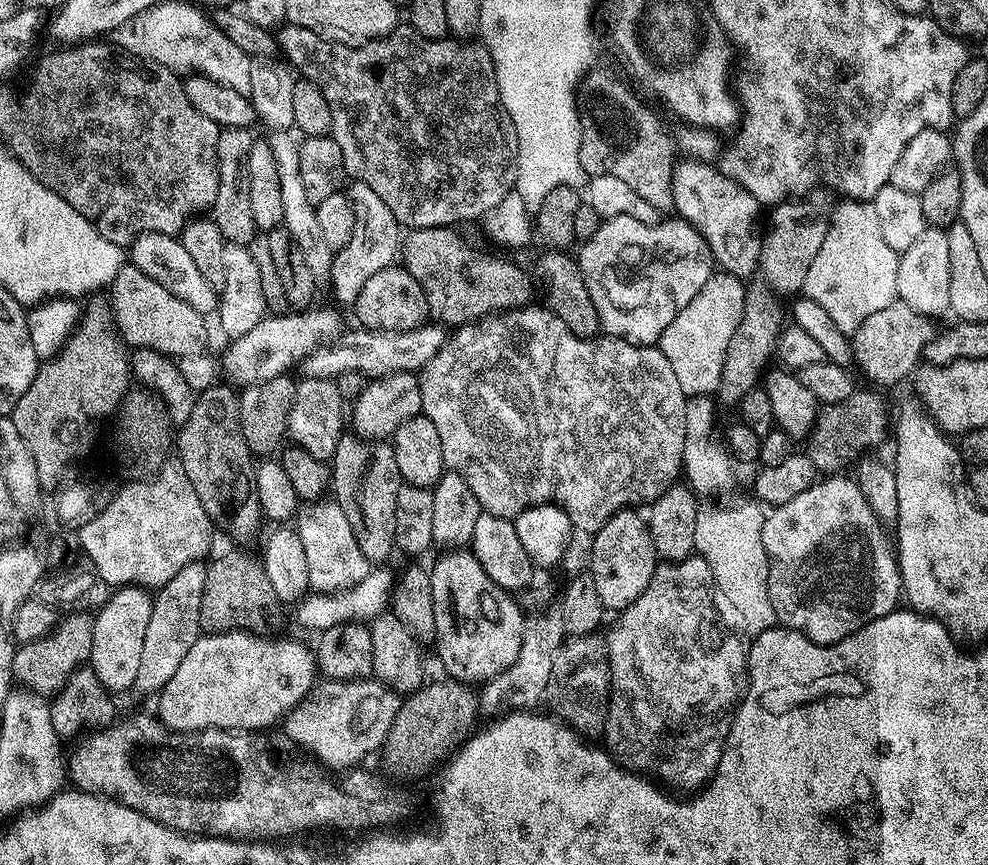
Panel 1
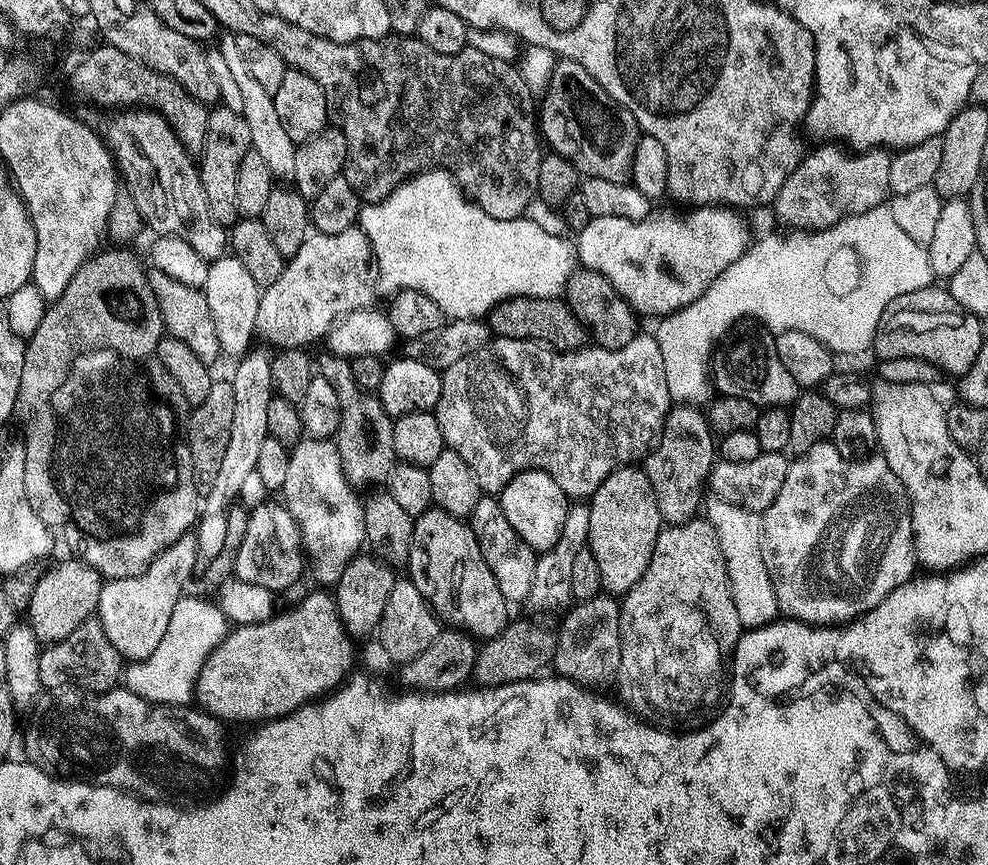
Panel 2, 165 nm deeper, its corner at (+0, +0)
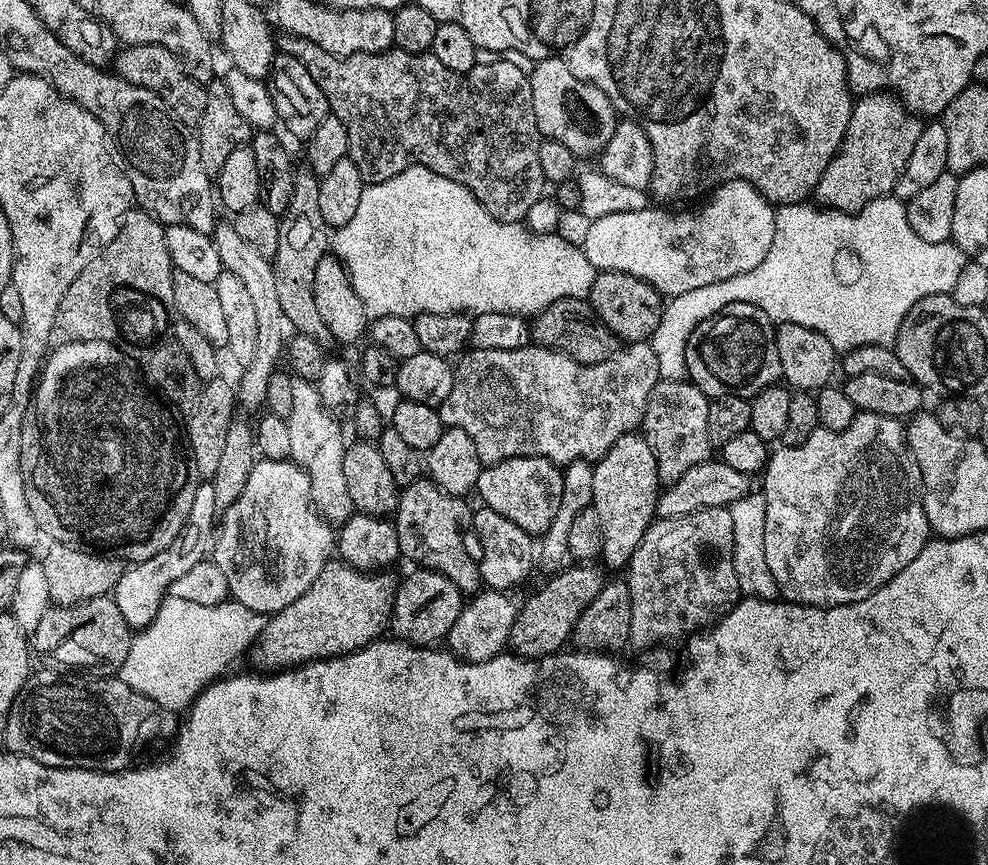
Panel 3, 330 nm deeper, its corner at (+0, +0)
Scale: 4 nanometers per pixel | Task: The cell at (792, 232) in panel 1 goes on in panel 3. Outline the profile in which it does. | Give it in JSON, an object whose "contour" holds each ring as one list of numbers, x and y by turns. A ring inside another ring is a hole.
{"contour":[[887,90,861,95,852,105,850,126,840,152,830,162,822,178,818,178,818,186,814,193,815,203,838,212,860,212,870,202,893,195,898,178,902,170,906,170,906,162,910,162,910,154,914,151,914,145,918,143,918,136,922,134,924,125,925,121,910,111,899,96]]}

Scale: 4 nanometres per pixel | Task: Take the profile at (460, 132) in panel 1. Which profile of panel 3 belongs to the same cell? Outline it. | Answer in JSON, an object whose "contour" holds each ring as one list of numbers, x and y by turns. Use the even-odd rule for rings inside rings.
{"contour":[[287,34,279,37,278,48,283,55,298,58,298,62,302,62,302,66,306,66,306,70,310,70,310,78,314,78,314,82,318,82,318,90,322,90,322,94,326,94,329,113,337,116,346,126,346,134,348,135,347,159,352,160,354,166,358,166,358,174,362,174,365,185,386,182,390,178,394,178,394,174,417,164,466,186,472,191,474,198,478,198,478,202,482,202,482,206,491,216,507,224,523,221,528,215,530,206,534,206,534,202,538,202,545,195,546,181,542,174,542,162,538,162,538,146,542,137,538,130,538,122,534,118,534,102,528,81,529,76,522,74,522,70,518,70,518,66,501,59,489,64,475,64,469,72,451,72,446,70,446,66,442,66,442,62,438,62,438,58,432,56,431,51,407,52,395,46,387,48,384,52,363,52,349,56,335,56,322,50,322,46,314,46,314,42,306,42,306,38]]}

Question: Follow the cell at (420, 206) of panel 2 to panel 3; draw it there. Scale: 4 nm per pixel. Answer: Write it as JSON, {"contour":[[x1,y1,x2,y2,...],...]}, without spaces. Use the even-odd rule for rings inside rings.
{"contour":[[417,164,394,174,394,178,390,178,386,182,365,186,362,190,362,198,358,201,358,211,354,213,354,218,350,218,350,222,346,222,340,228,335,229,330,240,330,248,340,263,343,264,344,269,348,271,348,281,352,283,354,294,358,294,365,313,372,318,377,316,415,318,422,314,450,314,451,312,475,314,476,316,481,316,487,312,509,312,515,316,531,318,537,312,546,310,546,306,559,300,587,298,594,286,594,278,598,271,590,262,590,258,586,258,581,245,566,242,562,237,555,234,544,234,539,238,533,238,526,231,523,223,507,224,491,216,482,206,482,202,478,202,478,198,474,198,474,194,466,186]]}

